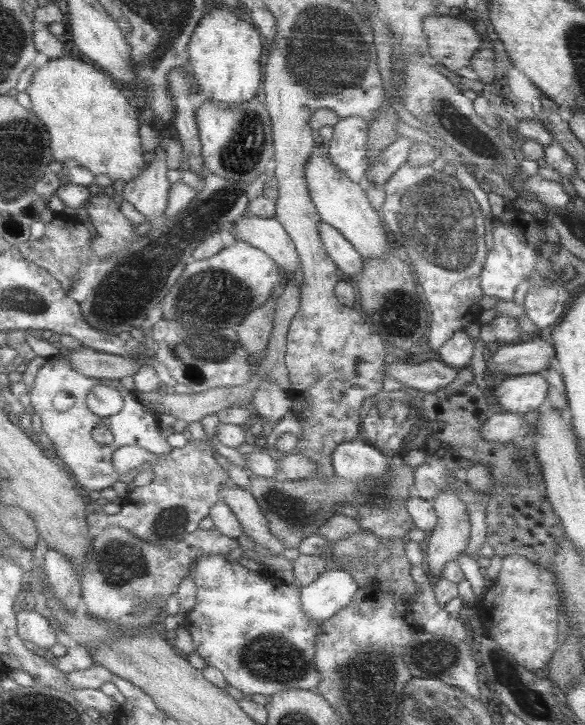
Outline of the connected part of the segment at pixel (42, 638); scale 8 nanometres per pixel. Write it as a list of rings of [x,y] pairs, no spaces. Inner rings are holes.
[[[33,610],[19,612],[19,634],[23,640],[29,640],[45,650],[51,650],[57,644],[57,630],[45,616]]]

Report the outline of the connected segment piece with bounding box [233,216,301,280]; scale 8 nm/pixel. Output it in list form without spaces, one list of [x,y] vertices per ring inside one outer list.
[[[243,216],[233,226],[239,242],[249,242],[259,250],[265,250],[285,272],[287,280],[293,278],[295,268],[301,264],[301,256],[295,240],[277,218]]]

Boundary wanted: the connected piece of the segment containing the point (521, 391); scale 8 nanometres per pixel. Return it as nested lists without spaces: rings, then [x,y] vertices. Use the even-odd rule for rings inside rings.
[[[521,374],[499,380],[493,388],[493,396],[499,406],[509,414],[521,414],[541,410],[547,402],[549,384],[541,374]]]

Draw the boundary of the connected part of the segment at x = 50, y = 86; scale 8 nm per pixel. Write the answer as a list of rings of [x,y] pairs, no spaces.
[[[69,56],[55,60],[41,60],[27,92],[31,96],[31,110],[49,128],[49,134],[53,138],[53,158],[57,166],[79,164],[81,168],[91,170],[95,176],[107,176],[109,184],[113,184],[115,180],[123,180],[125,184],[129,184],[147,170],[149,162],[145,160],[139,110],[131,106],[129,98],[117,88],[113,78],[99,72],[95,64],[85,64]]]

